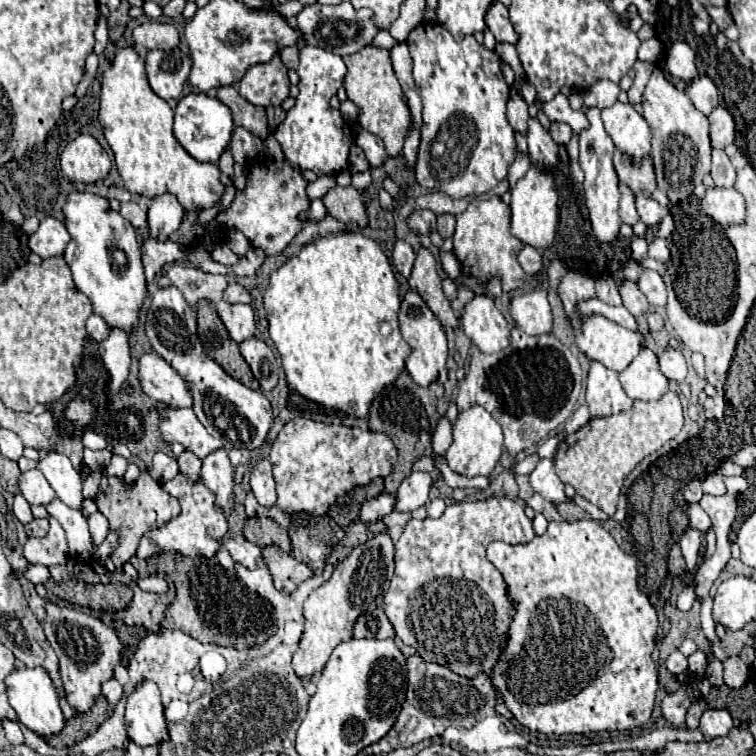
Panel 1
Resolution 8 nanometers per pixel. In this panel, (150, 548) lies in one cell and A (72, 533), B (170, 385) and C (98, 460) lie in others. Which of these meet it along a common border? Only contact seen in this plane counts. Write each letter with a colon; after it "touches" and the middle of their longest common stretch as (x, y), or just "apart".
A: apart
B: apart
C: apart

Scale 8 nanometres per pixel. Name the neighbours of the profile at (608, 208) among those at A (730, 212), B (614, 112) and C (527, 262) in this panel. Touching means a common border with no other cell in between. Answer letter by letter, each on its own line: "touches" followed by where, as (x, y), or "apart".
A: apart
B: touches (606, 130)
C: apart

